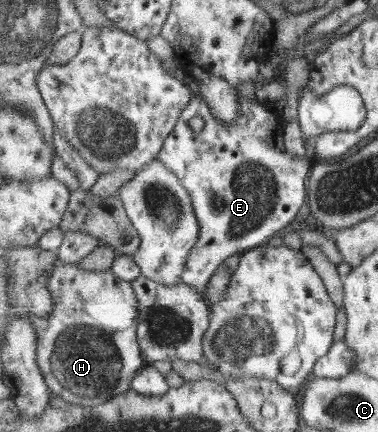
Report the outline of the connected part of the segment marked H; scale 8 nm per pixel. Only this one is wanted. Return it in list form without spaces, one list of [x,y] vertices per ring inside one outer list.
[[[59,257],[55,261],[55,266],[51,269],[48,274],[50,278],[50,292],[52,292],[52,300],[54,300],[52,318],[46,319],[42,325],[38,325],[38,366],[40,366],[41,372],[44,374],[46,383],[50,386],[52,393],[55,396],[64,398],[67,403],[82,404],[91,407],[91,405],[97,405],[113,399],[121,393],[126,393],[132,388],[133,379],[137,376],[139,371],[147,364],[145,362],[145,357],[141,351],[141,345],[138,342],[138,323],[140,316],[140,311],[138,311],[138,299],[134,289],[132,289],[131,282],[118,279],[115,273],[111,270],[87,270],[82,269],[79,262],[65,262]]]

